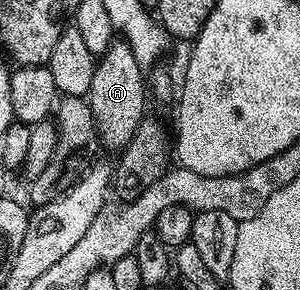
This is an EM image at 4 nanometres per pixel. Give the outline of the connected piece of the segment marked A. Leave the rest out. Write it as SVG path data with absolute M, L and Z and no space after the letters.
M116 41L105 49L103 56L95 64L93 85L89 85L89 93L85 97L91 107L93 121L100 144L104 143L112 153L118 153L137 133L137 125L145 118L143 110L149 100L149 83L145 78L145 69L133 57L133 49L122 41Z

